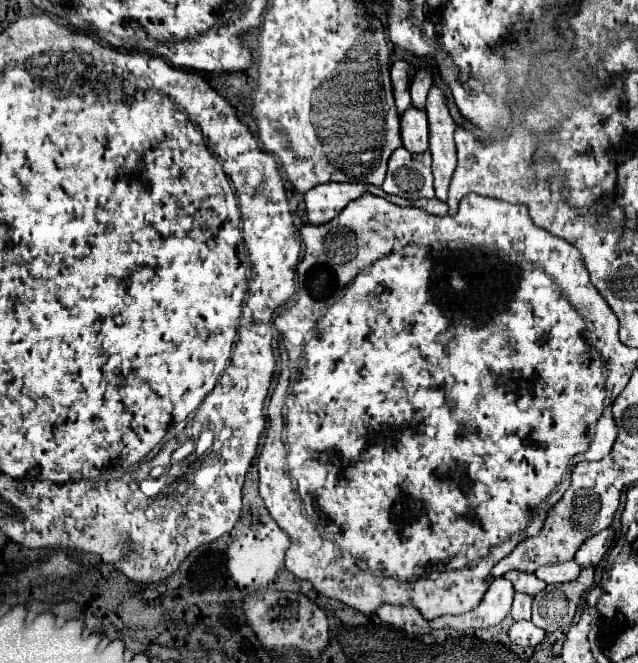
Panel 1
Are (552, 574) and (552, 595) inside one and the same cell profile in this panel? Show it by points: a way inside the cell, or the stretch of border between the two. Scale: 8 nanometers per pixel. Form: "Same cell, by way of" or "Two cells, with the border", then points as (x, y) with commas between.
Two cells, with the border (548, 585), (557, 585), (572, 582), (573, 580), (576, 580), (579, 577), (581, 569)

